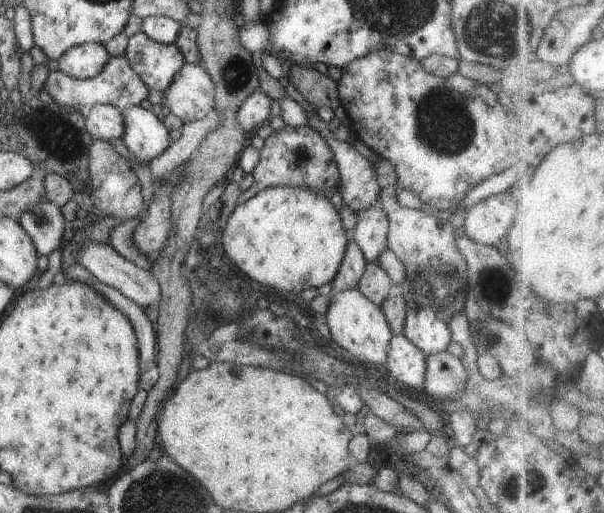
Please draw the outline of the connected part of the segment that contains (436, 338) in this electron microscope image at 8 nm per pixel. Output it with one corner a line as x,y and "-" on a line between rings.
431,306
408,308
403,334
427,356
444,352
452,340
448,324
439,319

